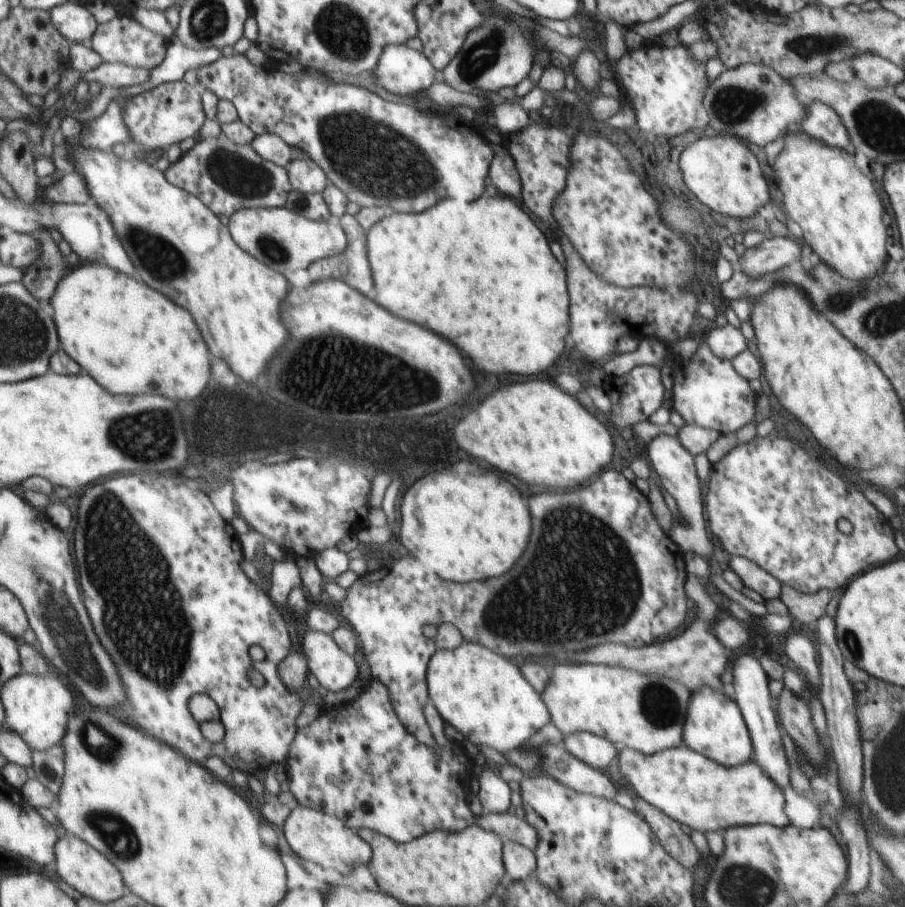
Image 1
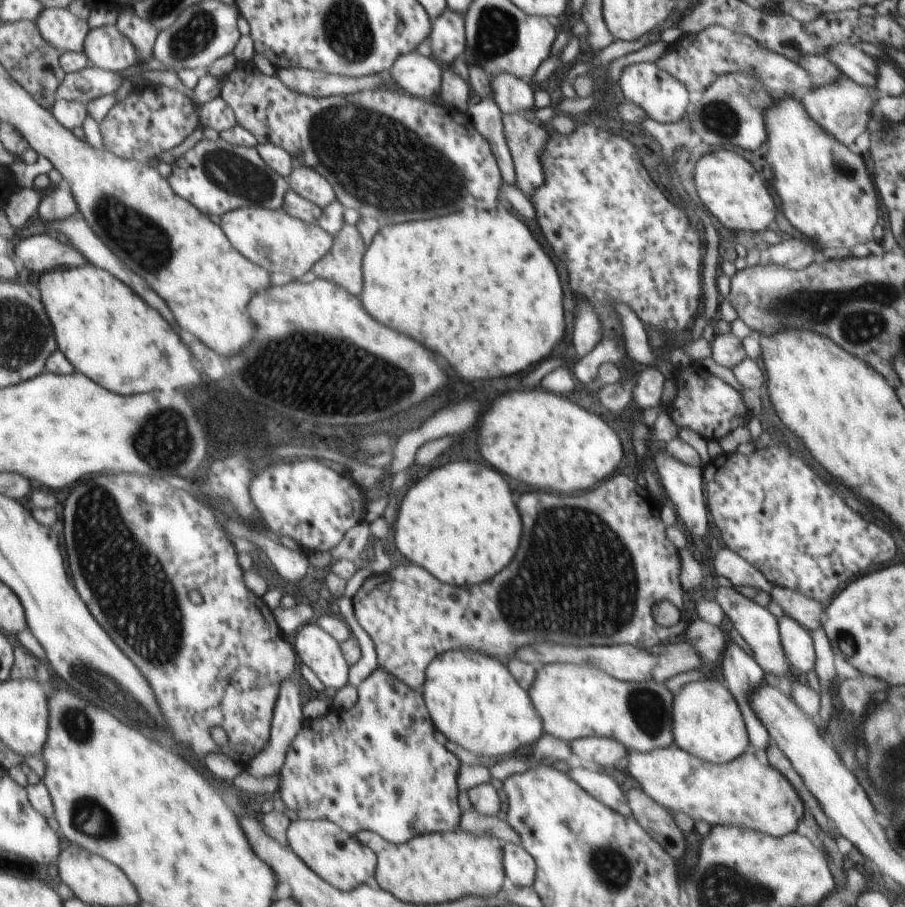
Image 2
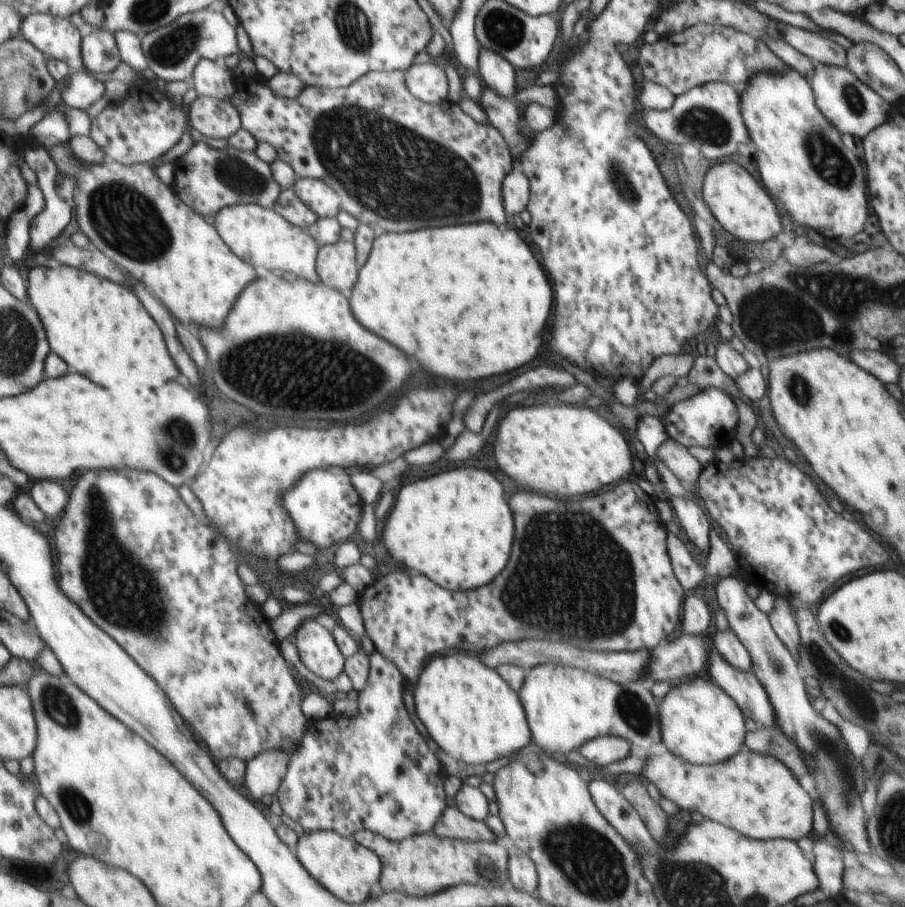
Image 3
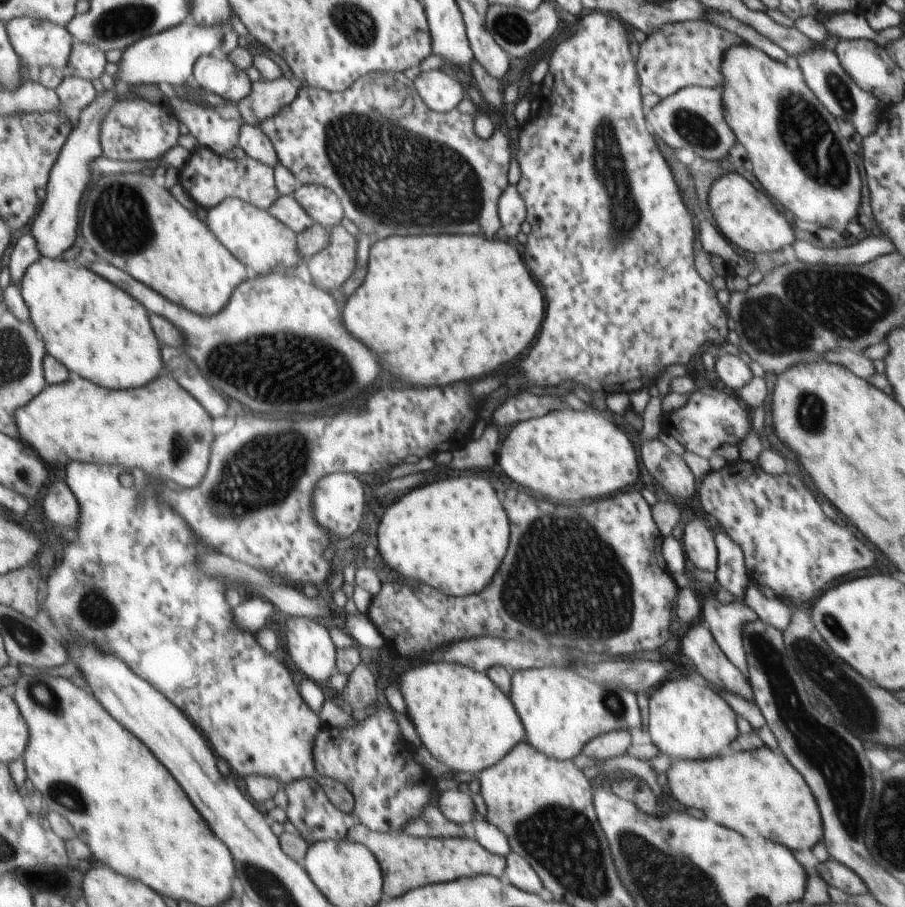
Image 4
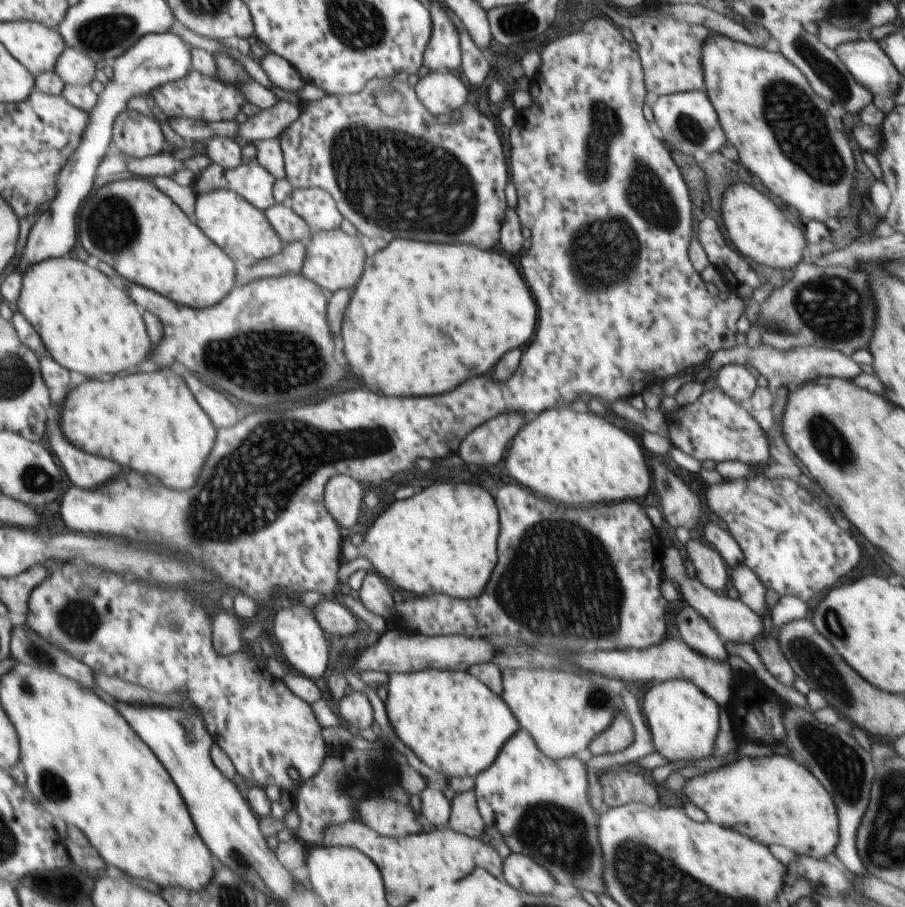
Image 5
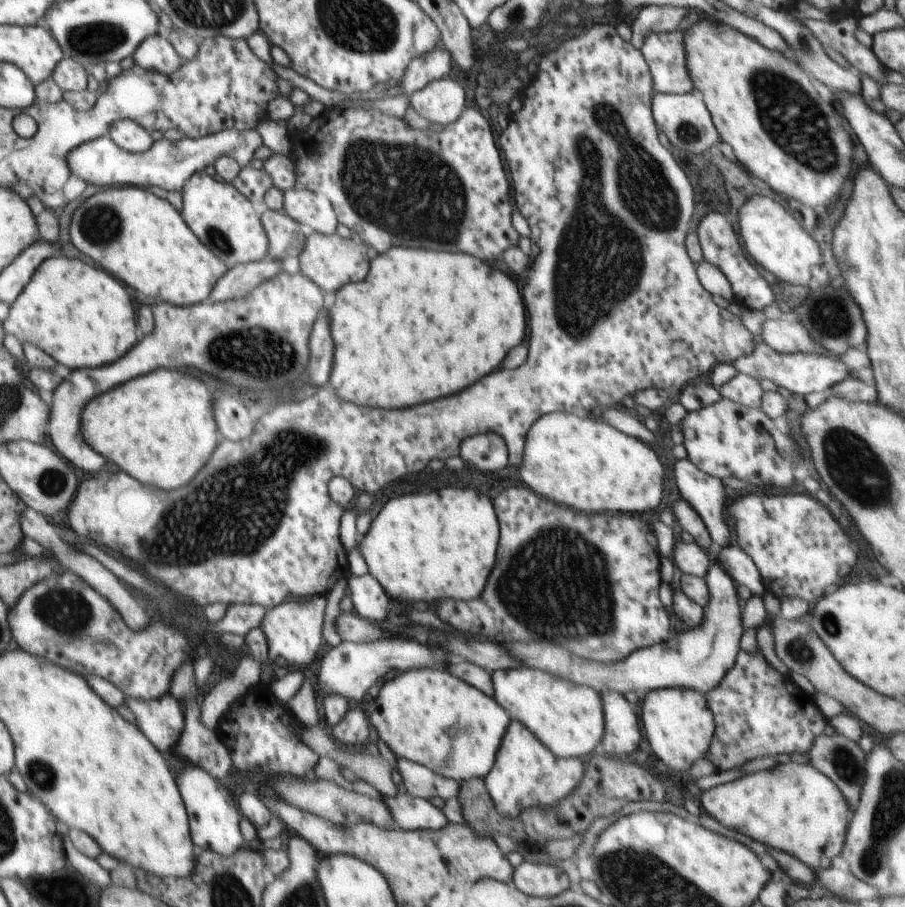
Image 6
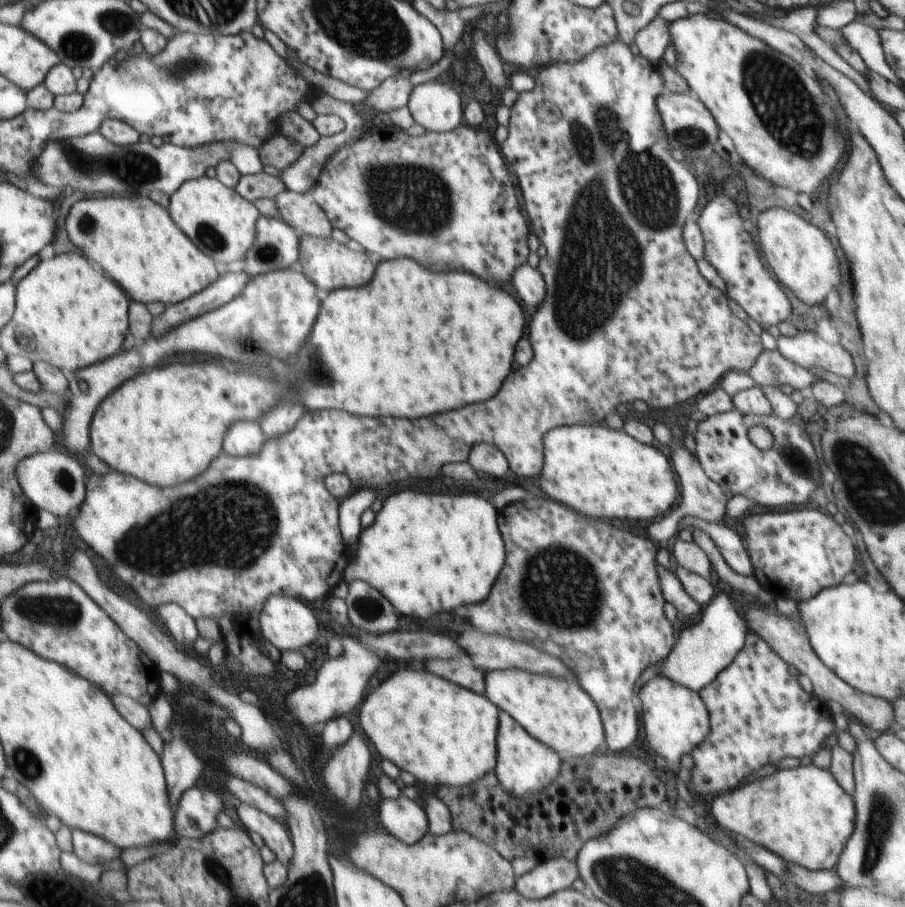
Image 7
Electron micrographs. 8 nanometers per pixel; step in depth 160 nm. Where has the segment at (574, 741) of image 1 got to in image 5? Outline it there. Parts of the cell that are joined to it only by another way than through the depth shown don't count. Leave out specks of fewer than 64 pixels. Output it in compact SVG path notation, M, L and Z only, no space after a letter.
M618 712L610 726L589 744L593 756L626 750L635 741L633 724L626 713Z

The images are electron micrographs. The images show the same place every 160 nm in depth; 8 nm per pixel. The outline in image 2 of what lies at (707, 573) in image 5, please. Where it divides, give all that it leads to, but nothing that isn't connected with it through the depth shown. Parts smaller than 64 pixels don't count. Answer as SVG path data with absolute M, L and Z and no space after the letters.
M658 455L655 459L658 476L662 482L662 492L667 502L674 508L678 518L684 522L686 530L694 536L702 536L708 530L708 507L704 500L704 479L702 468L693 467L676 460L672 455Z

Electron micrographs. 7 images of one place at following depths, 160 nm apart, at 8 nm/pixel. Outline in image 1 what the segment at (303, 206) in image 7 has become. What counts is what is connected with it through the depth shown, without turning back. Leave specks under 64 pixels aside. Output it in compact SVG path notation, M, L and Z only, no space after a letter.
M292 160L286 167L291 187L303 195L322 194L330 183L326 173L312 160Z

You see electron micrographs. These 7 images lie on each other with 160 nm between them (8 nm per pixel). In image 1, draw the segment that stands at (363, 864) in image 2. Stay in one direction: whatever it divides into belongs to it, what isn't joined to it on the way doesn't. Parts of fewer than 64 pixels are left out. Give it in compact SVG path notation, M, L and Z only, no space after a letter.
M302 806L296 807L290 812L288 818L285 820L285 823L283 824L283 832L288 844L290 845L290 848L296 854L298 854L298 856L301 856L306 864L314 863L319 868L324 868L326 870L333 869L334 871L338 871L343 875L350 873L350 867L353 865L368 866L373 855L371 846L365 840L360 838L357 830L348 828L342 819L319 811L318 809Z

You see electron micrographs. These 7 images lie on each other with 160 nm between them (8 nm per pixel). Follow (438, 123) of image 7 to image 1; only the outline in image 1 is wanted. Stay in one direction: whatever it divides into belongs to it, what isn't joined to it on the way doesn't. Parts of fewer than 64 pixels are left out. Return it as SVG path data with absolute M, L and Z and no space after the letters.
M386 45L376 69L372 72L376 74L376 78L378 78L376 84L379 86L394 94L400 94L400 96L412 96L414 93L430 88L430 85L435 81L436 69L422 51L410 49L407 45Z

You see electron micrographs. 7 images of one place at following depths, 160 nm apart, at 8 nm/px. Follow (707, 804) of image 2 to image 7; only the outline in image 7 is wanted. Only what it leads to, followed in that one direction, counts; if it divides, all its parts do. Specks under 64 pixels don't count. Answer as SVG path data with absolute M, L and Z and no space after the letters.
M810 763L807 766L777 770L771 775L746 782L732 791L713 798L712 814L718 825L728 828L733 835L742 834L786 863L794 863L811 871L829 870L836 866L841 852L855 827L856 807L851 797L828 769Z

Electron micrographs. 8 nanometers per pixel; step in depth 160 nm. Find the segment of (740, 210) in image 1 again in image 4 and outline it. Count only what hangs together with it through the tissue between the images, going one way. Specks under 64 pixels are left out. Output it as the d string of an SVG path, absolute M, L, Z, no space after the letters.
M728 173L717 178L709 194L708 206L717 227L736 248L742 248L750 254L771 254L797 241L794 229L786 221L785 211L764 192L756 190L742 175Z

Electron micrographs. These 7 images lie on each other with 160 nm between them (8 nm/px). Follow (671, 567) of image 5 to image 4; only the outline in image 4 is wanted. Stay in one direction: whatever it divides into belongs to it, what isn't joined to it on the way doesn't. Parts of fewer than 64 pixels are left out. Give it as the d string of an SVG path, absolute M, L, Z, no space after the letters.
M716 595L707 598L701 605L700 620L708 626L714 640L720 645L728 660L743 675L749 672L746 651L743 647L743 627L747 622L754 622L756 612L742 601L722 604Z

